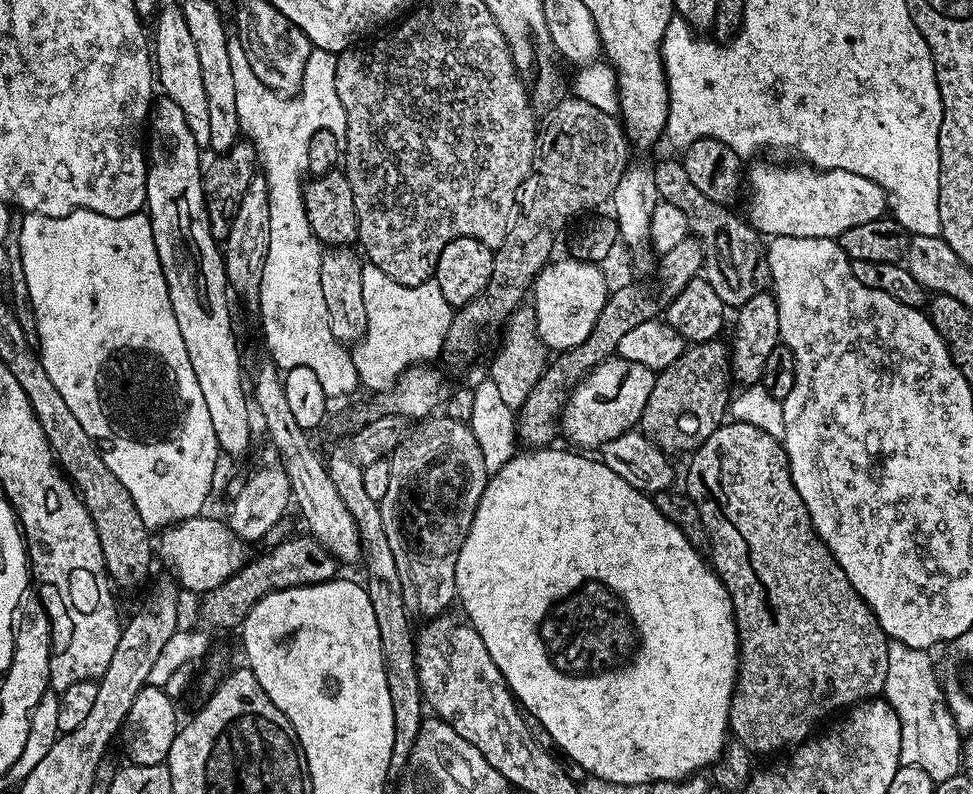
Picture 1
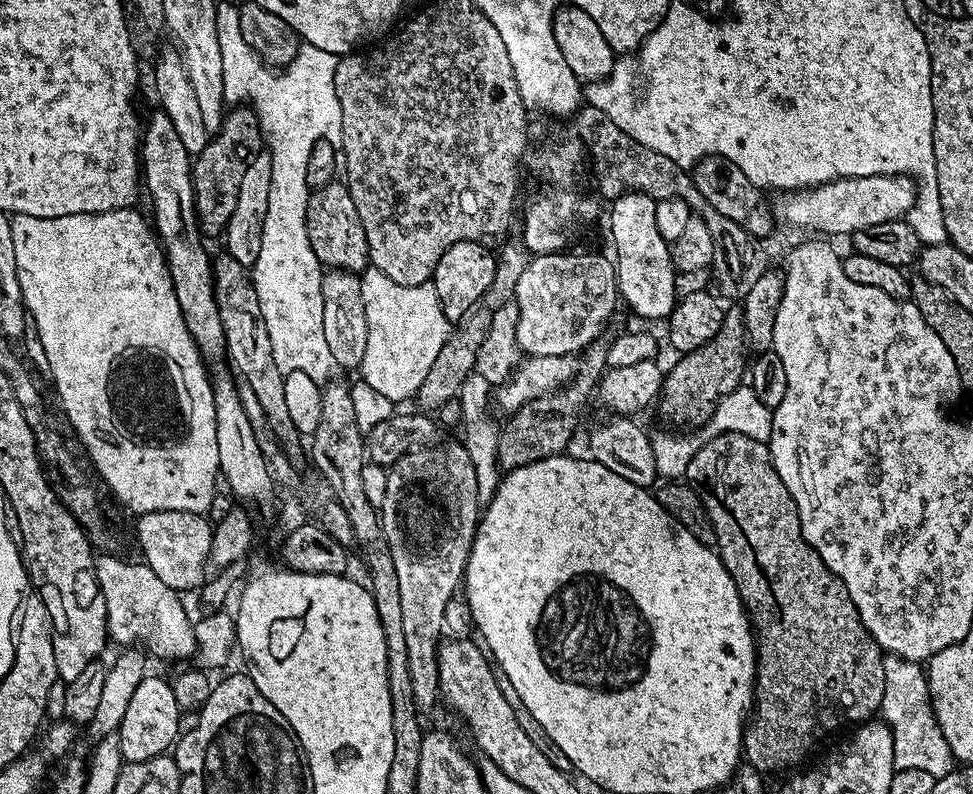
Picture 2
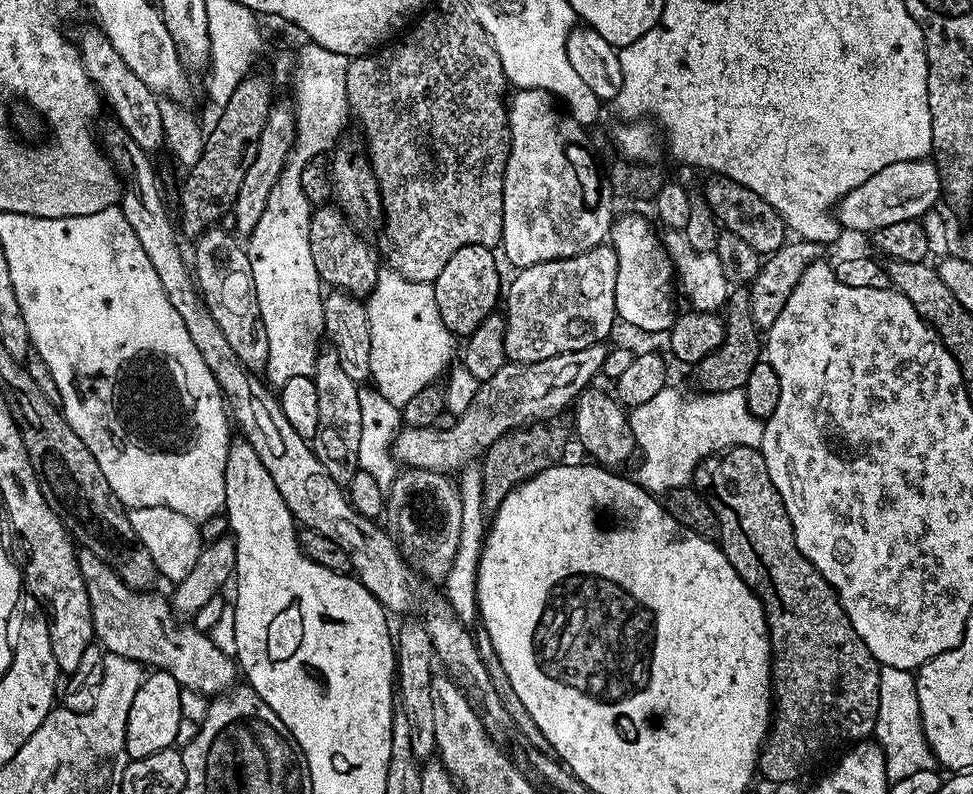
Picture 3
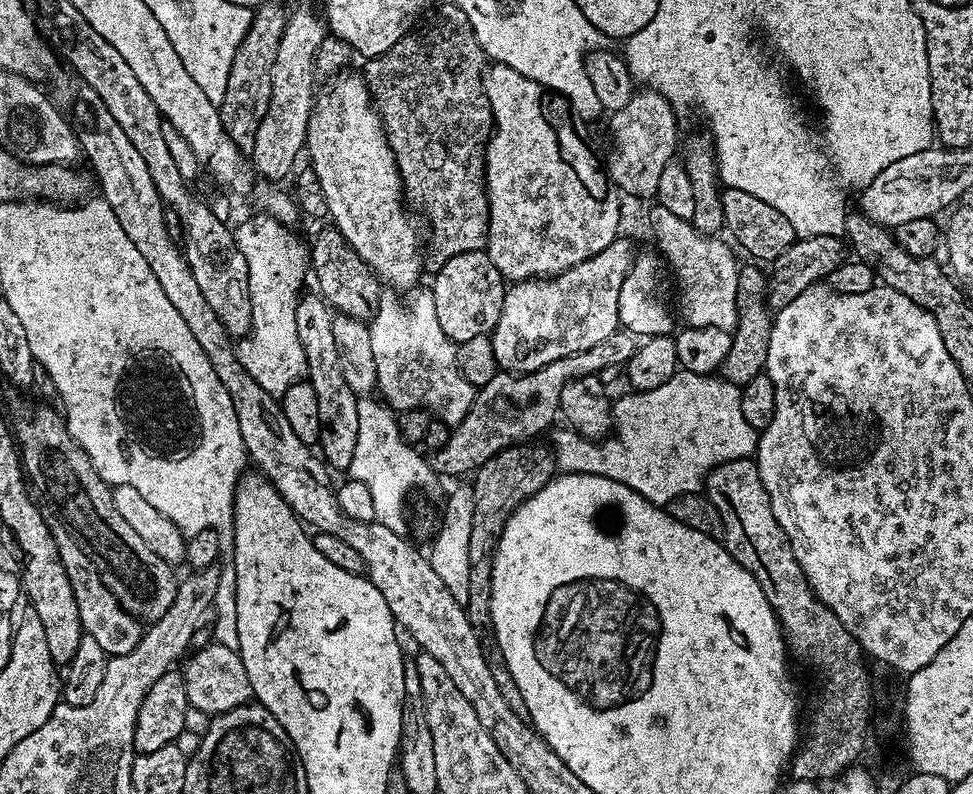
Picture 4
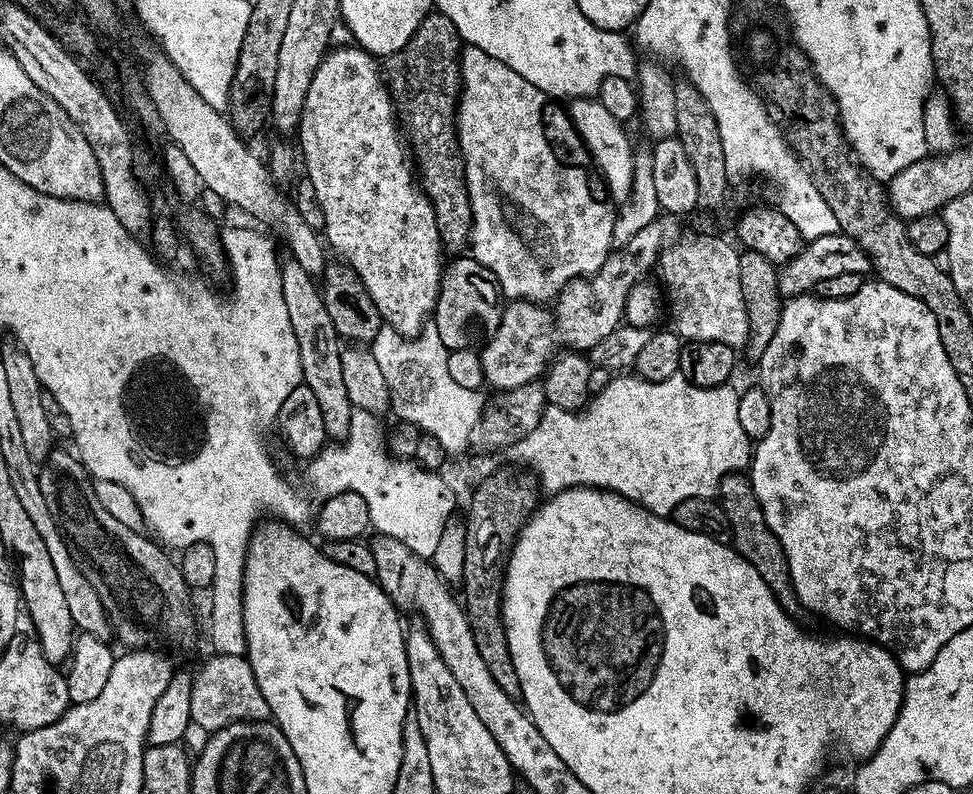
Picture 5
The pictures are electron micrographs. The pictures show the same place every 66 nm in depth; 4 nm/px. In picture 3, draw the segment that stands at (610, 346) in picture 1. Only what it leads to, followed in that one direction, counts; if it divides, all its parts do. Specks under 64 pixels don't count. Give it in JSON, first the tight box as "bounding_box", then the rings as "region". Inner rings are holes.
{"bounding_box":[480,418,572,512],"region":[[[564,418],[541,420],[539,423],[527,424],[516,428],[498,438],[490,446],[480,460],[483,502],[485,509],[494,512],[505,500],[506,494],[522,481],[528,481],[537,476],[542,470],[561,463],[565,459],[568,440],[571,441],[572,432],[570,424]]]}

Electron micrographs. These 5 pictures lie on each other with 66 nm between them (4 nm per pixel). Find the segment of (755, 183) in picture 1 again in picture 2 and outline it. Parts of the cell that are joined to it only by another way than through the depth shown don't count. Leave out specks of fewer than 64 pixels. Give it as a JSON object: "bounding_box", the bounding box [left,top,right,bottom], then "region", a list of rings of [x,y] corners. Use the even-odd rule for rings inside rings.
{"bounding_box":[774,176,916,238],"region":[[[846,176],[817,188],[784,190],[777,196],[780,196],[776,204],[774,200],[777,221],[785,220],[790,227],[805,228],[808,232],[848,238],[858,230],[905,219],[916,201],[916,182],[911,176]]]}

